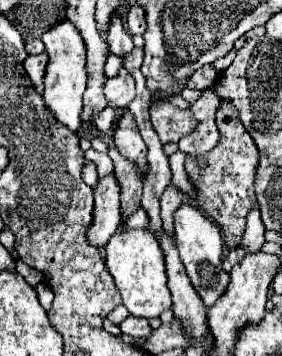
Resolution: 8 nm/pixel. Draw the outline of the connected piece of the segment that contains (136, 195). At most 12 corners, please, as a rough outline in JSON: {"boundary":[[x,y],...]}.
{"boundary":[[108,142],[120,186],[122,220],[140,208],[142,178]]}

